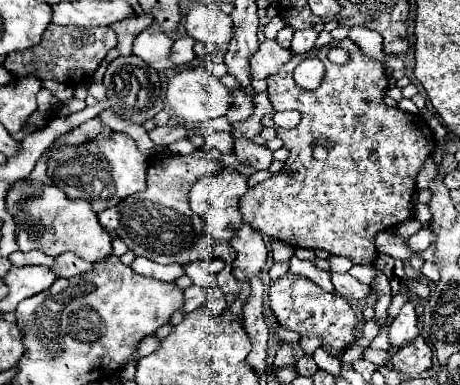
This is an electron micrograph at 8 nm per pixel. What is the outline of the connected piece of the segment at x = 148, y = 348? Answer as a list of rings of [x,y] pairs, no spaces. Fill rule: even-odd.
[[[146,337],[146,341],[142,341],[138,345],[138,351],[136,351],[136,357],[132,359],[132,363],[136,363],[140,357],[146,357],[146,355],[154,353],[158,349],[158,345],[160,345],[160,339],[158,337]]]

